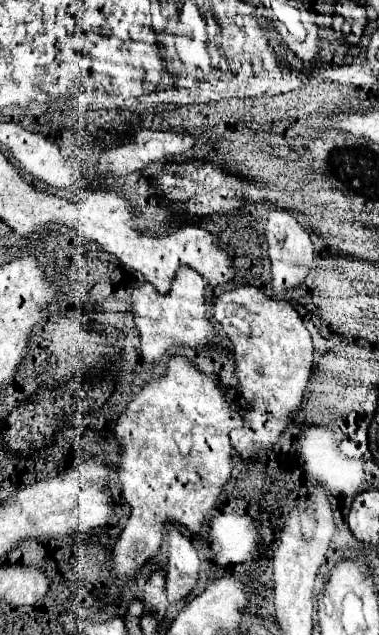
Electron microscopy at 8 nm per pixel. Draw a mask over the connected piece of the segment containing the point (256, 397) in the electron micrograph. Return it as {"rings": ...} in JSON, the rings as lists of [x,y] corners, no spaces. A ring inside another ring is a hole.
{"rings":[[[250,284],[222,292],[212,304],[212,314],[232,342],[236,378],[248,404],[240,436],[232,438],[234,446],[242,458],[264,458],[302,402],[314,366],[310,332],[290,302],[274,300]]]}

